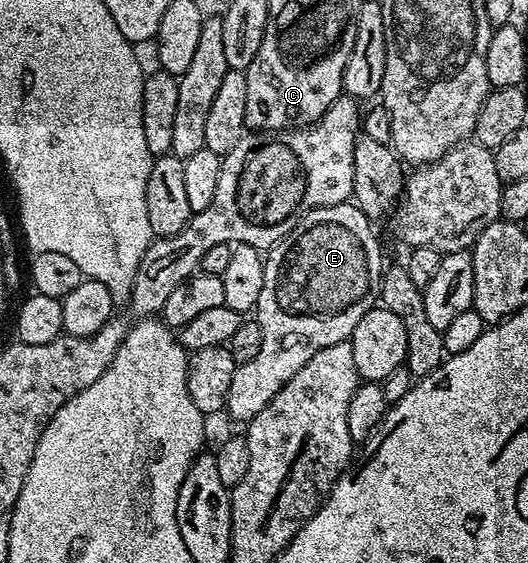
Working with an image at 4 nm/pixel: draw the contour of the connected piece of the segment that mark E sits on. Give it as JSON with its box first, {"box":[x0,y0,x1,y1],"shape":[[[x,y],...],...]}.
{"box":[225,202,382,422],"shape":[[[347,202],[336,206],[324,206],[304,214],[288,235],[279,240],[265,253],[264,287],[260,289],[260,298],[256,309],[256,319],[260,326],[262,341],[260,354],[252,362],[244,362],[235,367],[232,374],[232,386],[228,390],[225,415],[234,420],[248,422],[324,346],[336,346],[336,342],[349,340],[356,322],[368,314],[370,308],[379,303],[378,291],[382,285],[382,248],[378,245],[378,236],[373,232],[372,221],[359,210],[357,204]]]}

